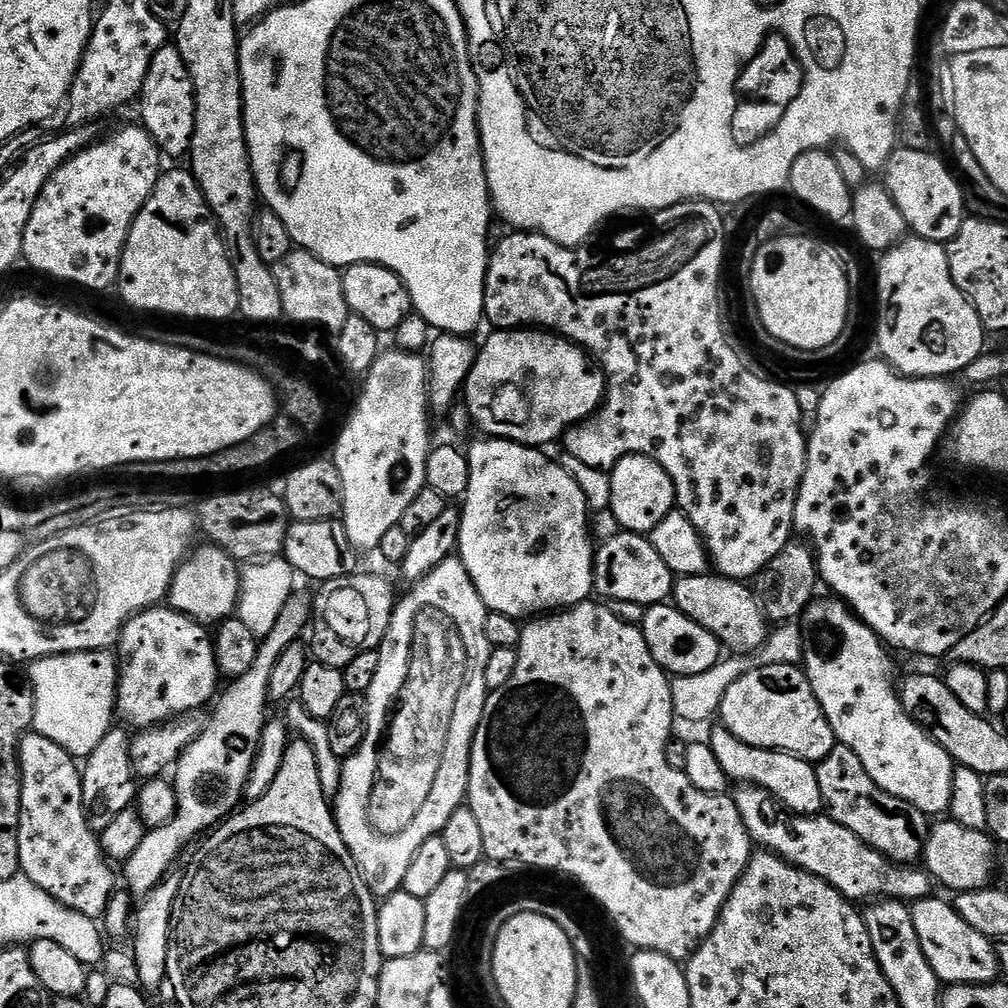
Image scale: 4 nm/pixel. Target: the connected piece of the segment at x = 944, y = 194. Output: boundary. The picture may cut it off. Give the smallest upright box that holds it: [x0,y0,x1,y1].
[882,147,966,245]

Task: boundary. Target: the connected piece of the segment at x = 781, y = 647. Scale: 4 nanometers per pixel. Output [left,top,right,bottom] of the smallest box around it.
[672,623,804,724]

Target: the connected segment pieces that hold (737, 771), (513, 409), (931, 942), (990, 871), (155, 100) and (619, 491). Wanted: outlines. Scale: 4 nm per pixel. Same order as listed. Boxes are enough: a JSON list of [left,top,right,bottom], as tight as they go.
[[706,726,825,816],[462,328,606,449],[911,894,1000,985],[923,818,997,894],[138,43,196,157],[610,456,677,534]]

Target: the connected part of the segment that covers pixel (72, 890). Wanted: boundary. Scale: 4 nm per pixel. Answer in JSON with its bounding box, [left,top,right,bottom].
[18,734,117,917]

